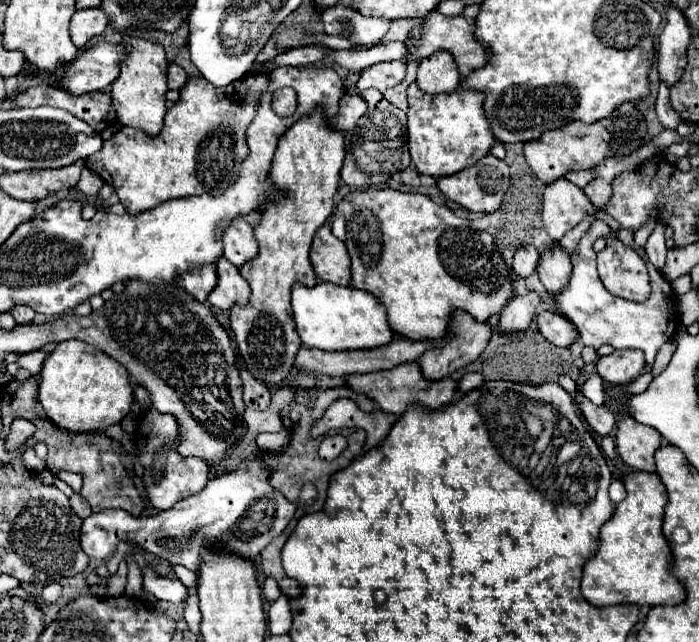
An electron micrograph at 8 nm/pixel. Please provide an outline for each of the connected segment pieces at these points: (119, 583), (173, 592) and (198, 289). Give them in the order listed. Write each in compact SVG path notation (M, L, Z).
M122 560L118 572L108 578L108 596L120 596L124 592L126 576L128 576L128 570L126 570L126 562Z
M152 566L142 568L142 588L158 600L168 600L174 604L186 600L186 586L176 578L158 576Z
M204 264L204 268L192 268L192 272L184 272L180 276L182 288L192 294L196 300L206 302L208 292L216 286L216 264Z

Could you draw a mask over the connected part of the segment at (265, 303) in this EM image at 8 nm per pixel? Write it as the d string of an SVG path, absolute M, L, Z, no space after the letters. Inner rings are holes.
M316 110L312 116L304 116L300 122L296 122L278 142L274 160L272 160L272 182L276 188L280 188L284 194L274 198L268 208L264 210L260 224L254 228L254 236L260 244L260 254L246 262L240 268L240 274L244 276L244 280L250 284L252 288L252 296L248 306L240 308L234 306L228 312L228 320L230 320L230 330L234 334L236 346L238 346L238 354L244 360L244 366L248 368L248 372L252 372L252 376L256 380L260 380L266 386L280 386L284 384L284 380L288 378L288 374L294 370L294 358L302 346L300 336L296 332L294 326L294 318L290 312L290 290L296 282L306 284L308 288L314 286L318 282L316 272L310 264L308 252L310 252L310 244L312 238L316 234L316 230L330 218L332 208L334 208L334 194L340 186L340 168L342 168L342 156L344 156L344 134L334 130L330 124L326 124L324 114L320 110Z

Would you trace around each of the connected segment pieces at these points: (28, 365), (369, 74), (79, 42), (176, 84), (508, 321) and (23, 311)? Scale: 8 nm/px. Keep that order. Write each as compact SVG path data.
M38 350L38 352L30 352L30 354L24 354L18 358L18 364L20 368L26 368L32 376L40 374L42 372L42 364L48 356L48 350Z
M398 60L378 62L378 64L372 64L370 68L360 72L360 80L356 86L360 90L376 88L380 92L386 92L388 88L402 82L404 76L406 76L406 64L404 62L398 62Z
M100 8L76 10L70 22L70 38L76 48L82 48L94 36L100 36L108 26L108 18Z
M170 64L170 68L168 68L168 88L180 90L186 84L186 80L188 80L186 72L178 64Z
M528 292L524 296L516 294L508 306L502 310L498 318L498 332L508 334L508 332L524 332L528 330L532 318L536 316L536 308L540 304L540 296L536 292Z
M16 306L16 308L10 310L10 314L14 316L14 320L16 320L18 324L28 324L28 322L32 322L32 318L34 318L34 310L28 308L28 306Z

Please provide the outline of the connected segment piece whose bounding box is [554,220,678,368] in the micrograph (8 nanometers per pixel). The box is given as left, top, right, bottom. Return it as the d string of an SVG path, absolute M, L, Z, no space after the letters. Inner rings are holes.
M594 220L594 224L590 226L590 230L586 232L586 236L578 242L576 250L572 252L572 276L568 282L568 288L564 288L562 292L558 292L554 296L554 304L558 314L564 314L564 318L568 318L570 322L576 324L580 338L584 342L584 346L592 346L592 348L600 348L602 344L612 344L614 348L638 348L646 354L646 368L652 368L656 352L660 350L660 346L670 340L678 328L678 316L676 316L676 302L674 302L674 290L670 286L670 282L662 276L662 272L658 272L650 262L648 256L644 252L644 248L640 248L634 242L634 234L626 228L620 228L616 232L616 238L622 240L624 244L632 246L642 260L648 266L650 272L650 284L652 284L652 294L646 302L628 302L622 300L618 296L612 296L604 284L598 278L597 270L597 253L594 251L593 244L599 238L614 234L610 227L602 220Z

